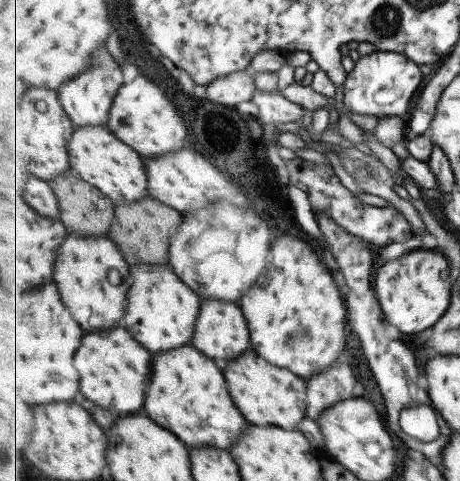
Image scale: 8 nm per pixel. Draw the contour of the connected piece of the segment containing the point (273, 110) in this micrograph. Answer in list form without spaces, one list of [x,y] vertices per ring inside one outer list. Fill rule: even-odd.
[[[278,89],[272,91],[260,91],[255,92],[255,97],[252,99],[255,103],[253,111],[259,116],[259,123],[278,124],[288,121],[301,121],[303,119],[303,106],[298,103],[285,98]]]

